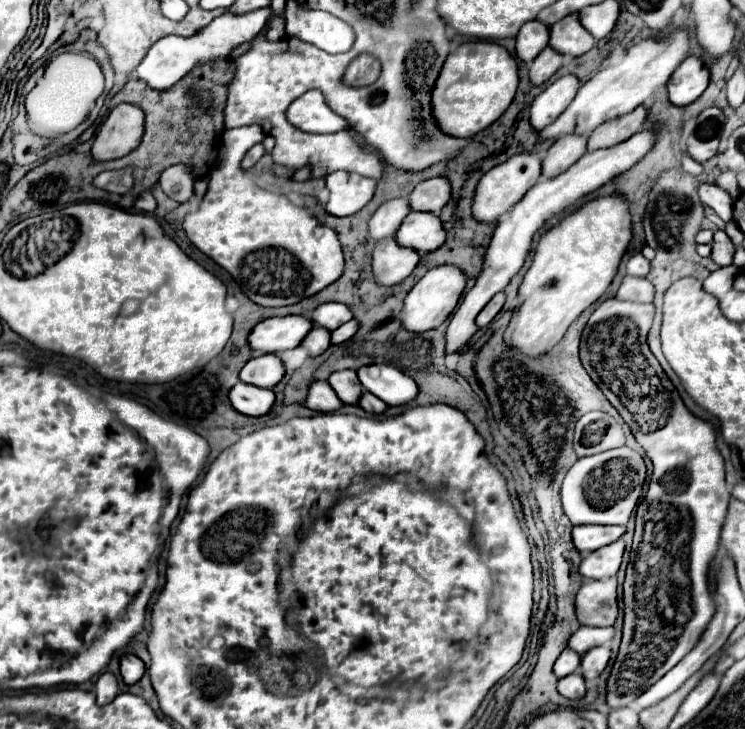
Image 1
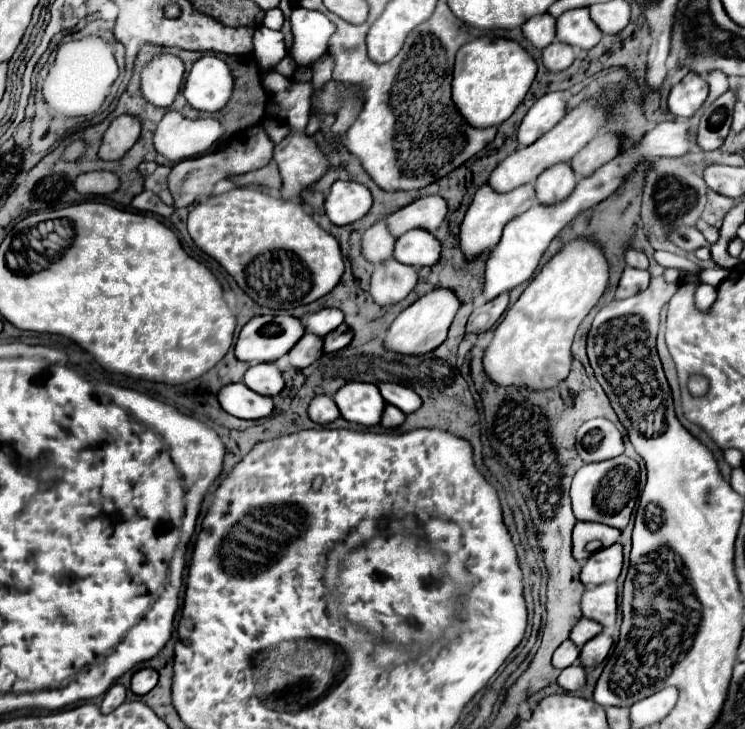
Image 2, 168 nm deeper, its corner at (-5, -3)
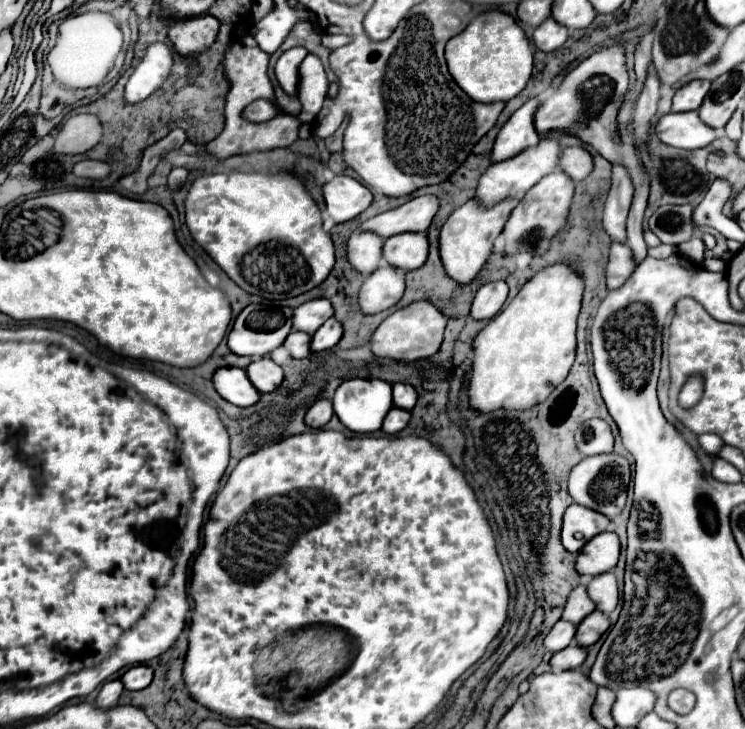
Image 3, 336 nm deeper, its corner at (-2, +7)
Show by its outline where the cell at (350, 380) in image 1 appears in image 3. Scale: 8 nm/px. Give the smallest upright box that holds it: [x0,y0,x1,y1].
[334,379,392,433]

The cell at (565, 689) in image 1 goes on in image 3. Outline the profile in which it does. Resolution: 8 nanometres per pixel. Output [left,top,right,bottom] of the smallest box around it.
[550,643,586,673]

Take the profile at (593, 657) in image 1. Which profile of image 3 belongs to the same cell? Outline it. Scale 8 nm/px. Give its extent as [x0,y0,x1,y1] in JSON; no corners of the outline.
[576,611,610,649]

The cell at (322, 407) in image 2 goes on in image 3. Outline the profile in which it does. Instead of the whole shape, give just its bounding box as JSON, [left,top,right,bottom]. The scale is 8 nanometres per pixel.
[306,399,334,429]

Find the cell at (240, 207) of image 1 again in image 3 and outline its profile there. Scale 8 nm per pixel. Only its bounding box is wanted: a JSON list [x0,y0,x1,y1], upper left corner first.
[186,173,334,299]

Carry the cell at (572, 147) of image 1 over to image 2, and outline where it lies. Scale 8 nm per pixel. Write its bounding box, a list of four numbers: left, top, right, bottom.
[535,165,577,205]

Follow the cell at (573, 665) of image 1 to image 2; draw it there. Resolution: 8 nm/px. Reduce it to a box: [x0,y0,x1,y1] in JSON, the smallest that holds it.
[553,639,579,669]

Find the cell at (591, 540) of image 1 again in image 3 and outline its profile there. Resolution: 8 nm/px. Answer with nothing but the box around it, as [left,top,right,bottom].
[562,505,610,553]

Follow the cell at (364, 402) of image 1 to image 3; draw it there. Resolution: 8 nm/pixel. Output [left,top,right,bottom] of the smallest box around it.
[382,407,410,435]

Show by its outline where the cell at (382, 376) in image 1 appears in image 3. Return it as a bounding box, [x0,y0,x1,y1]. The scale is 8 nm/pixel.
[392,383,416,411]

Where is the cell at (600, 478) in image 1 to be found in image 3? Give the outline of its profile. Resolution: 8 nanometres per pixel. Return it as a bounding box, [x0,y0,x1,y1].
[568,453,630,519]

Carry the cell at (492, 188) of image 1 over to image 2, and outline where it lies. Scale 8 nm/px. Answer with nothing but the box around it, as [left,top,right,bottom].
[459,185,535,261]

